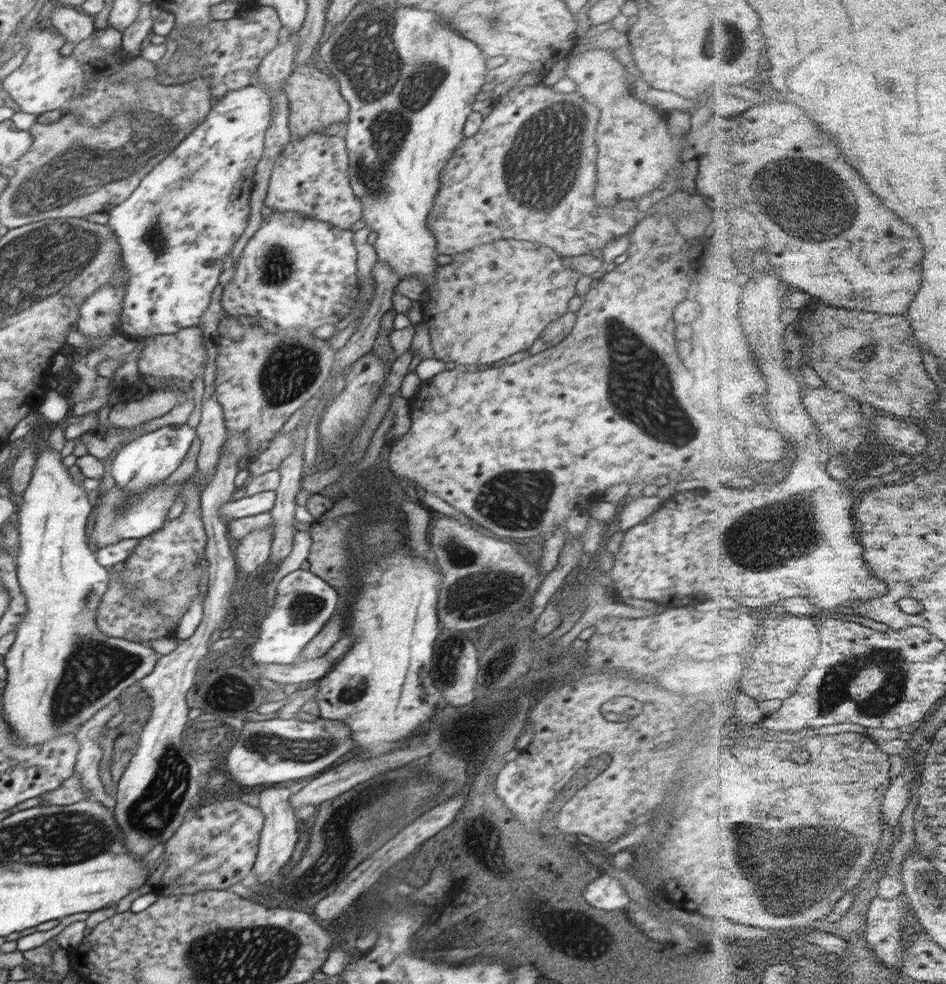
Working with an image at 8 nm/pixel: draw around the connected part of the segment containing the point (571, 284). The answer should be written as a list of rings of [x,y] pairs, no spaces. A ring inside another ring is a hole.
[[[500,239],[453,255],[451,263],[440,266],[439,272],[437,270],[435,284],[428,288],[432,304],[428,304],[428,310],[422,311],[430,316],[428,326],[434,358],[444,363],[453,361],[460,368],[473,368],[486,364],[490,366],[516,352],[528,349],[533,352],[535,340],[539,338],[542,328],[568,312],[568,302],[576,296],[576,282],[580,277],[581,274],[572,270],[554,248],[548,248],[548,245],[540,242]],[[538,304],[544,304],[546,312],[532,312],[532,308]],[[518,318],[522,318],[524,328],[530,328],[534,332],[518,332]]]

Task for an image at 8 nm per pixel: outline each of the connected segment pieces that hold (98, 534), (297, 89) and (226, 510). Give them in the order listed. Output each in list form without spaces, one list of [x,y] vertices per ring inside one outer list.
[[[196,468],[194,476],[183,483],[174,484],[172,487],[168,487],[164,480],[160,485],[151,488],[149,493],[145,494],[143,498],[137,498],[135,504],[133,504],[131,509],[126,514],[123,514],[123,516],[117,514],[120,509],[123,509],[122,490],[119,486],[114,484],[115,486],[102,497],[98,508],[93,509],[93,512],[95,513],[95,523],[91,534],[92,542],[95,542],[101,549],[102,547],[116,544],[116,542],[120,542],[120,540],[128,540],[129,538],[142,539],[145,536],[160,530],[160,527],[165,522],[168,510],[170,510],[172,504],[178,500],[178,497],[181,498],[180,491],[184,488],[185,484],[201,485],[200,488],[202,490],[212,479],[212,477],[204,475],[204,473],[200,473],[200,468]]]
[[[309,63],[293,67],[291,75],[283,84],[286,94],[287,115],[292,139],[304,139],[313,132],[326,133],[326,128],[336,122],[346,122],[349,116],[349,104],[341,95],[339,83],[325,72],[310,67]]]
[[[275,490],[259,492],[252,496],[228,501],[220,508],[219,514],[227,521],[262,514],[272,510],[276,499],[277,492]]]

